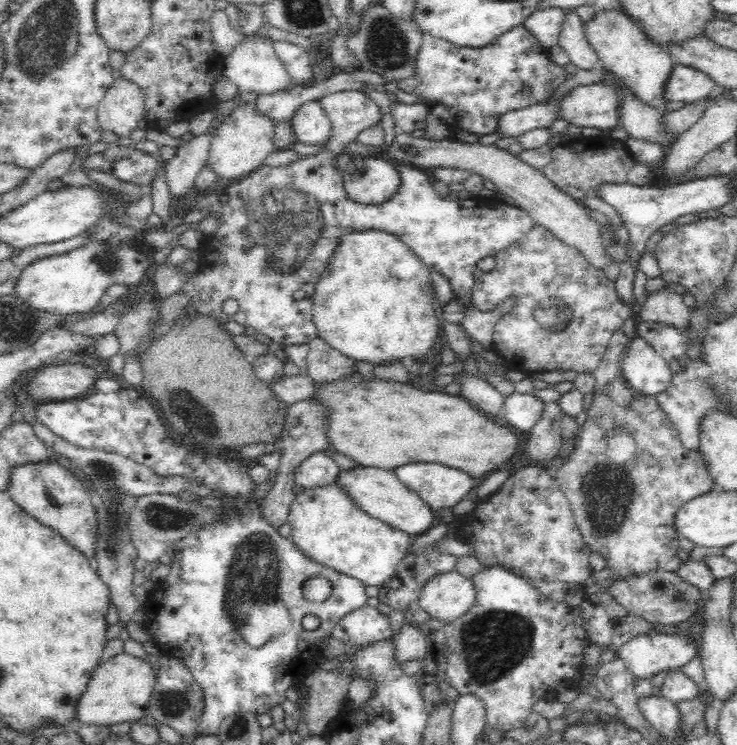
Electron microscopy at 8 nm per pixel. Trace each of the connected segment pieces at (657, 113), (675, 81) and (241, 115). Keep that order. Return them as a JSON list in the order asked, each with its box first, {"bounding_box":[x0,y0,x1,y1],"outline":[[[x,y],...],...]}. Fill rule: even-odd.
[{"bounding_box":[600,69,678,146],"outline":[[[602,69],[600,82],[618,91],[617,127],[628,132],[629,138],[670,146],[678,136],[668,133],[663,112],[640,100],[613,72]]]},{"bounding_box":[664,66,718,103],"outline":[[[673,66],[664,82],[664,99],[684,103],[696,102],[708,96],[712,90],[718,89],[712,77],[691,66]]]},{"bounding_box":[205,103,277,183],"outline":[[[240,103],[212,137],[205,166],[216,173],[218,182],[231,183],[249,175],[264,165],[266,157],[277,150],[273,143],[275,124],[271,118],[258,115],[254,111],[254,104]]]}]

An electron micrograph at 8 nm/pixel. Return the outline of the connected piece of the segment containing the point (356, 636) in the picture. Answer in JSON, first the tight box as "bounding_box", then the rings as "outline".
{"bounding_box":[332,605,393,647],"outline":[[[368,605],[346,614],[332,631],[334,638],[341,640],[346,646],[355,647],[374,640],[384,640],[393,633],[387,617]]]}

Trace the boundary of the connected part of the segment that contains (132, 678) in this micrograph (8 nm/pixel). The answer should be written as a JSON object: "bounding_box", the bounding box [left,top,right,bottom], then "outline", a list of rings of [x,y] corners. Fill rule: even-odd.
{"bounding_box":[76,653,156,726],"outline":[[[128,653],[116,654],[94,670],[86,690],[76,698],[77,725],[100,724],[110,726],[133,722],[147,714],[156,674],[150,664]]]}

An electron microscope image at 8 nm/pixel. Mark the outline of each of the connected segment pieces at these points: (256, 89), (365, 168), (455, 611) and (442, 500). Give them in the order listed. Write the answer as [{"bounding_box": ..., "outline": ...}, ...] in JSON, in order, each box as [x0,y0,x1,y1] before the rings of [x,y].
[{"bounding_box":[222,38,294,96],"outline":[[[245,38],[234,48],[230,56],[222,59],[222,74],[237,86],[238,92],[254,92],[258,96],[287,91],[294,85],[291,76],[275,53],[271,38]]]},{"bounding_box":[342,154,400,204],"outline":[[[378,154],[375,156],[352,155],[345,171],[342,174],[342,187],[344,193],[358,204],[382,204],[400,186],[400,176],[388,160],[383,160]]]},{"bounding_box":[418,571,476,623],"outline":[[[457,571],[437,574],[423,584],[418,606],[430,619],[451,623],[466,614],[476,601],[472,579]]]},{"bounding_box":[393,463,478,511],"outline":[[[439,463],[404,464],[394,469],[393,474],[433,511],[452,508],[478,483],[466,472]]]}]

